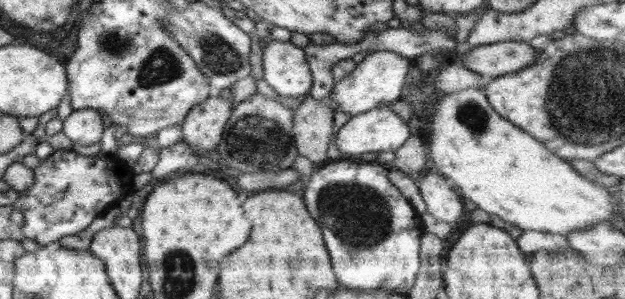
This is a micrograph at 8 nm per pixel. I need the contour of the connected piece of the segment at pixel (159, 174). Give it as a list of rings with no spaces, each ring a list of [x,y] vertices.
[[[177,142],[160,150],[159,160],[150,172],[155,180],[161,180],[175,172],[190,172],[198,164],[199,156],[194,154],[193,147],[185,142]]]

